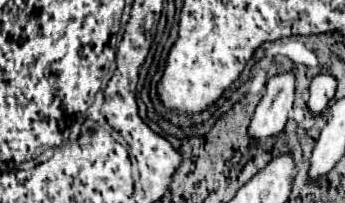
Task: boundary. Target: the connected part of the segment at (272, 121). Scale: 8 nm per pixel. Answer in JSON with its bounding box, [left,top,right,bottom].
[247,72,295,140]

